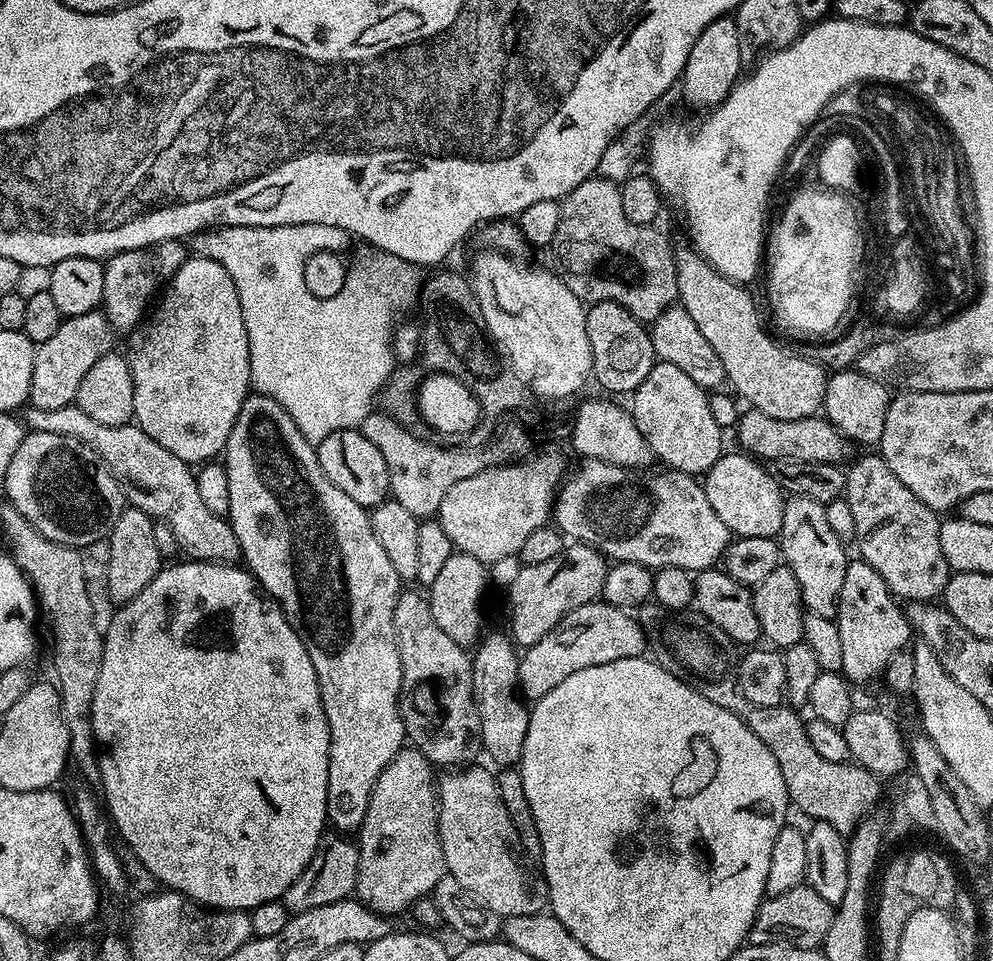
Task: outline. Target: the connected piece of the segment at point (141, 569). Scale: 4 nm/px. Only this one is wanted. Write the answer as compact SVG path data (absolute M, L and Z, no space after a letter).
M131 506L125 507L120 517L114 522L112 531L106 537L108 554L108 596L113 605L119 606L130 602L158 575L162 567L162 557L158 545L154 542L154 521L142 510Z

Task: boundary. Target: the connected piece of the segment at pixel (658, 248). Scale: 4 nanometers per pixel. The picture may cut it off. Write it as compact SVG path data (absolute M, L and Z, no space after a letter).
M593 174L574 186L574 190L570 190L570 194L559 201L559 205L558 230L551 247L556 248L557 258L569 268L568 276L566 275L568 289L585 305L609 300L625 307L638 321L651 322L677 303L678 278L674 244L659 232L659 227L635 224L630 222L630 218L626 218L617 181L605 180L603 176Z

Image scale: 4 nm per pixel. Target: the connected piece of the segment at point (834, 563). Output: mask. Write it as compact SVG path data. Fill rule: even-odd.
M789 495L784 502L782 530L778 537L783 563L794 570L798 586L802 590L805 609L814 614L835 617L836 603L846 578L846 566L850 563L846 545L830 530L826 523L826 510L814 498Z

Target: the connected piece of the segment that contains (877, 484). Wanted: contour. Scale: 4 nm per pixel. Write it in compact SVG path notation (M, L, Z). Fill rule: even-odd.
M878 454L864 456L853 462L852 469L847 469L844 496L854 514L854 544L860 547L859 559L874 566L892 595L901 601L935 601L943 593L950 575L942 554L941 517L914 498Z

